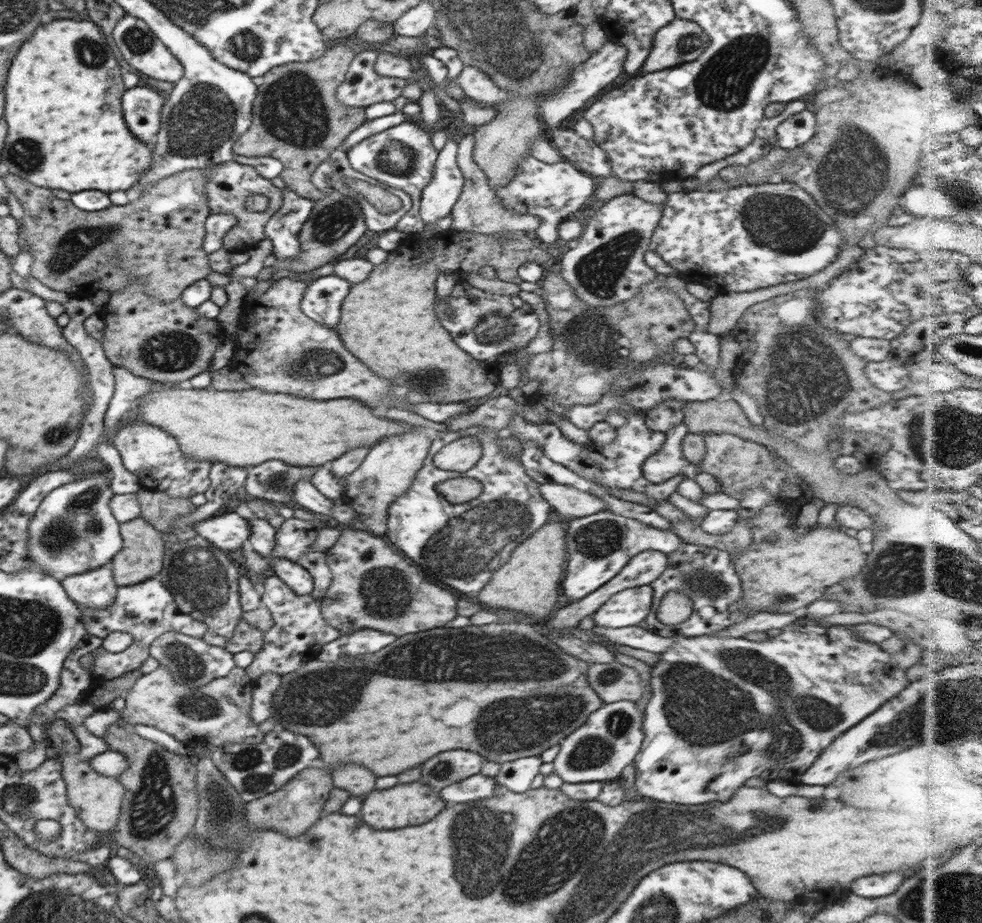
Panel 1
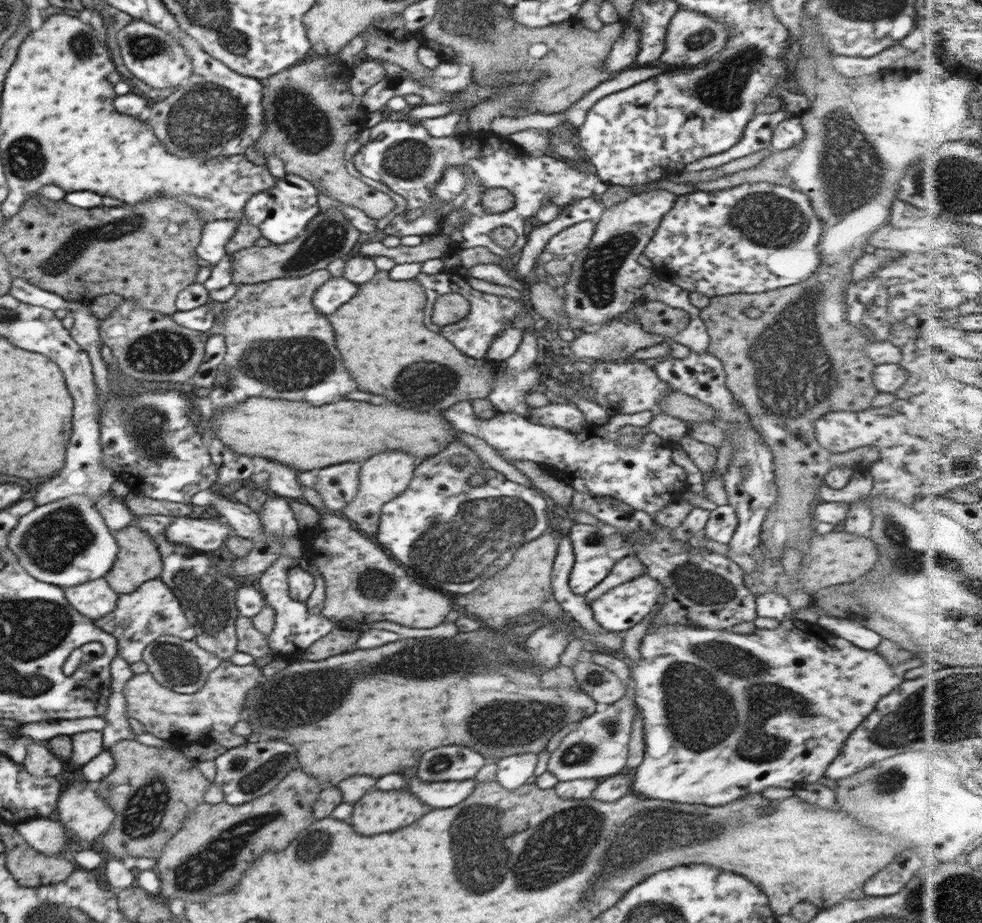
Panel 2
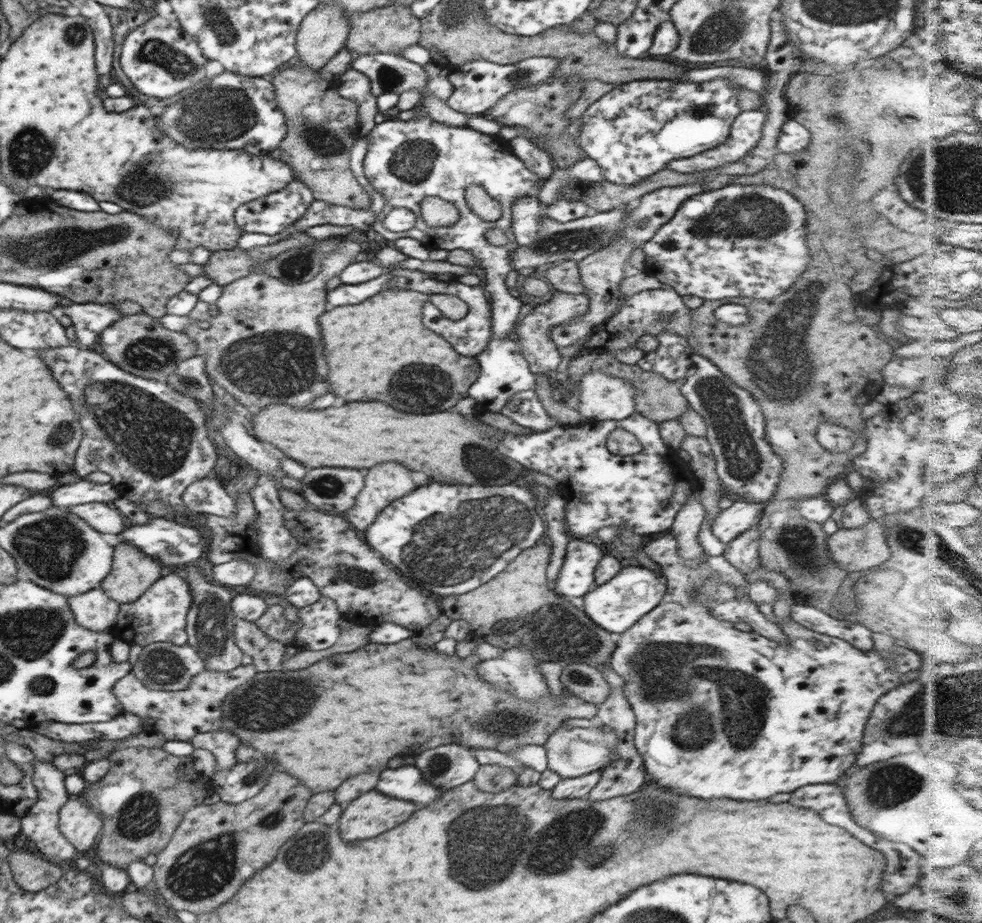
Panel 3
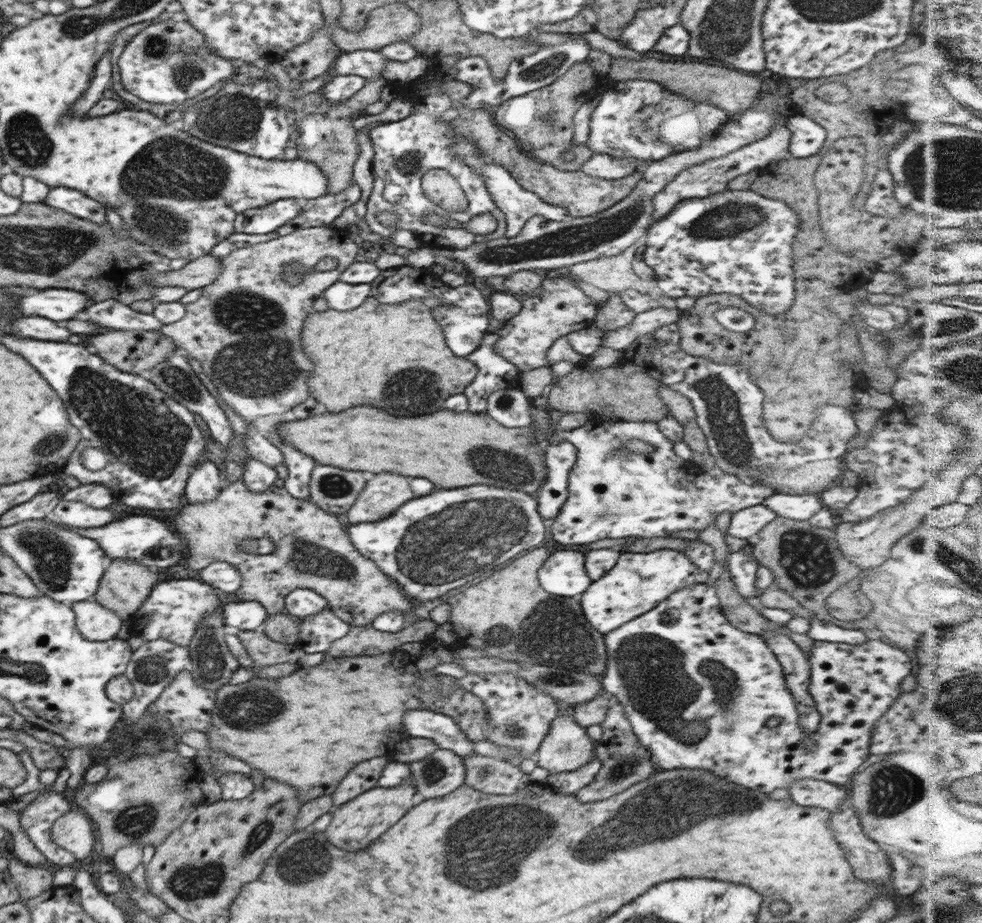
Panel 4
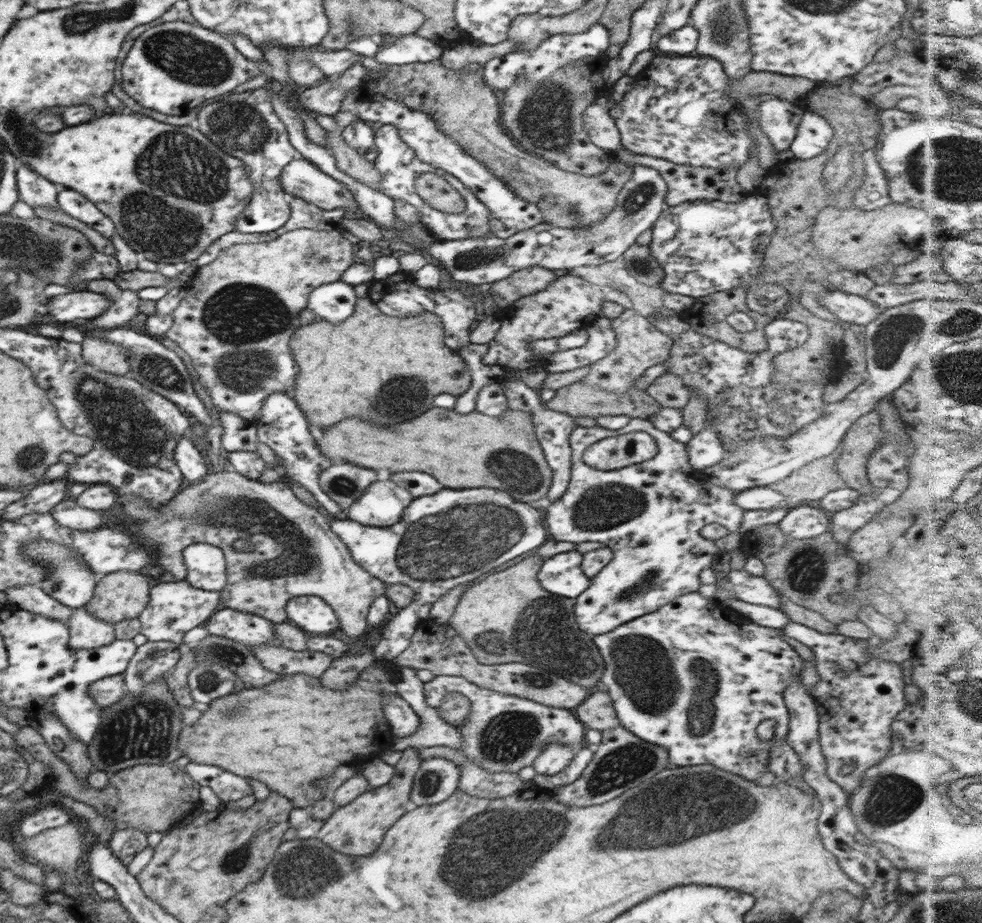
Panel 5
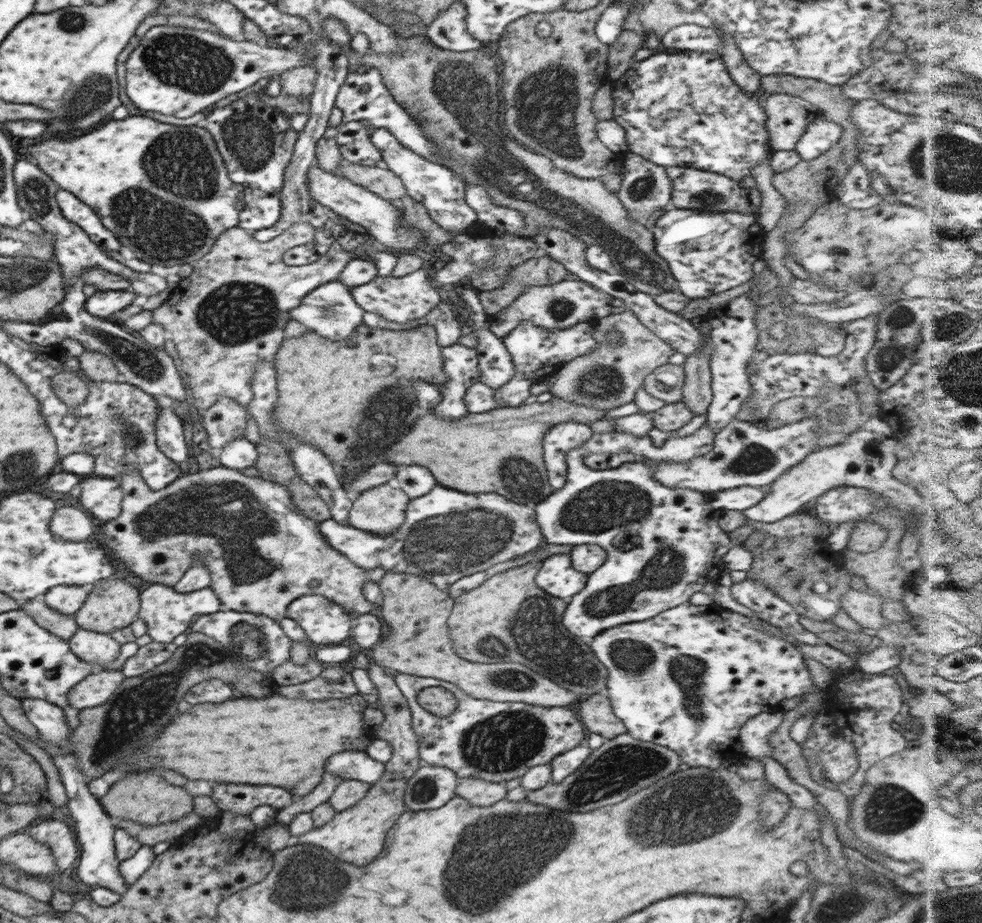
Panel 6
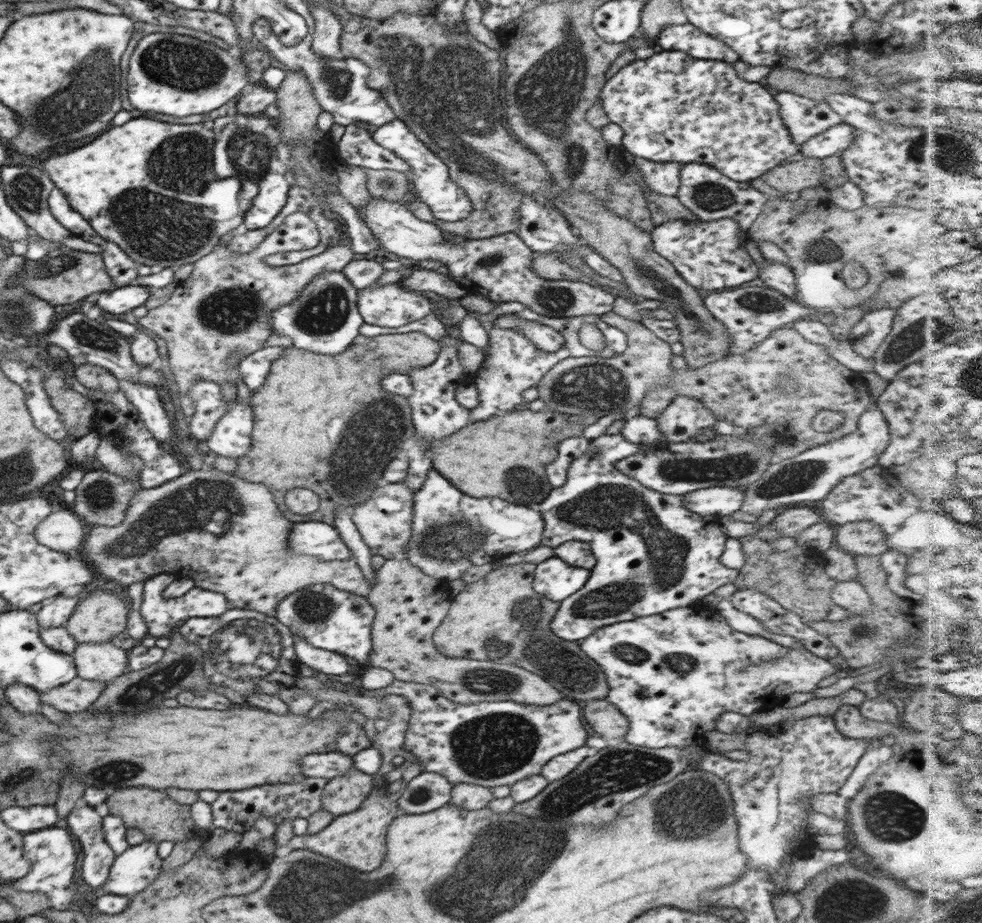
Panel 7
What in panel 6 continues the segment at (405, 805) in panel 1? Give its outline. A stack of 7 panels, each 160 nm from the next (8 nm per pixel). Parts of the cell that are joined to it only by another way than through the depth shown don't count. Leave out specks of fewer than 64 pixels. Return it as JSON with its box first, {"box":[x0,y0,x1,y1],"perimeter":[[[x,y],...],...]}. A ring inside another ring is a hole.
{"box":[286,663,421,864],"perimeter":[[[373,663],[367,670],[369,680],[377,691],[376,706],[383,714],[383,721],[372,732],[373,738],[384,740],[391,747],[391,758],[385,762],[385,772],[376,784],[370,786],[365,797],[357,801],[353,806],[334,813],[333,818],[323,826],[311,829],[299,836],[289,837],[286,846],[299,843],[312,844],[331,852],[343,862],[349,864],[367,864],[371,862],[383,848],[383,838],[397,820],[401,812],[405,812],[402,801],[403,792],[407,780],[420,768],[421,760],[417,754],[418,746],[416,736],[410,727],[410,710],[405,697],[394,683],[394,677],[383,673],[383,666]]]}

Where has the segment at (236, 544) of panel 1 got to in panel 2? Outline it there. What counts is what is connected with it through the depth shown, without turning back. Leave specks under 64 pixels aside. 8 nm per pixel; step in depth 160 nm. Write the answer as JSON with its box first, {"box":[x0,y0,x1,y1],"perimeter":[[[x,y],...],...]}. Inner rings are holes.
{"box":[164,517,232,553],"perimeter":[[[174,517],[164,528],[164,536],[170,544],[184,545],[197,553],[210,553],[232,535],[224,518],[198,519]]]}

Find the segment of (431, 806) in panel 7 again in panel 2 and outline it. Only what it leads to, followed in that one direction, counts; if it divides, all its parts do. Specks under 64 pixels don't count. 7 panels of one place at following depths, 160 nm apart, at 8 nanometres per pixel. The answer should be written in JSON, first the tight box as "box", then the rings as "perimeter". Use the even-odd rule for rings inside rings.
{"box":[415,746,485,782],"perimeter":[[[439,746],[421,756],[415,774],[423,782],[460,782],[474,779],[485,762],[482,755],[469,748]]]}

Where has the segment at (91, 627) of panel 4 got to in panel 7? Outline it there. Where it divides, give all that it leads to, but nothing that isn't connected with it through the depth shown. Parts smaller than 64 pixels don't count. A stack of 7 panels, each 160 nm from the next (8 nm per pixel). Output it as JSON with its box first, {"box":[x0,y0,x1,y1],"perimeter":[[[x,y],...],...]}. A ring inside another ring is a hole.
{"box":[72,642,128,682],"perimeter":[[[110,642],[76,643],[72,657],[76,676],[83,680],[110,682],[127,672],[128,653]]]}

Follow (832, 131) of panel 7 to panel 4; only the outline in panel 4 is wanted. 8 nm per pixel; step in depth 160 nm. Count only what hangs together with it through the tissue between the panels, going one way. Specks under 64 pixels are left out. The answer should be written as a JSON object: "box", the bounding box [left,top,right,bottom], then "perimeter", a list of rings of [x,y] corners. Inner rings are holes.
{"box":[785,115,825,157],"perimeter":[[[786,115],[785,127],[790,132],[788,151],[791,157],[811,156],[824,143],[825,129],[823,125],[805,115]]]}

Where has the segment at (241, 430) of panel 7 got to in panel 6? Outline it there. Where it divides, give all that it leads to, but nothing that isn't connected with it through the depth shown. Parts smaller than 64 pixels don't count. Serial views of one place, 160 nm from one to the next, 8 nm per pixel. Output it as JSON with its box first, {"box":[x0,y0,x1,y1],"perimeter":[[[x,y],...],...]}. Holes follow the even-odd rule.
{"box":[214,436,257,471],"perimeter":[[[243,436],[226,442],[214,455],[221,466],[238,471],[254,466],[257,451],[256,445]]]}

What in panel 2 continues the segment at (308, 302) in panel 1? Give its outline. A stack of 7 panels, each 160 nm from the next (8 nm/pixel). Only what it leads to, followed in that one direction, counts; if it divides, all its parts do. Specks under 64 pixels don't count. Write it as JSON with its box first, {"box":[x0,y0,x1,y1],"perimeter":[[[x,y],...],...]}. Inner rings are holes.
{"box":[311,277,357,316],"perimeter":[[[342,277],[331,278],[315,291],[311,298],[311,304],[317,314],[329,316],[339,309],[339,306],[353,298],[355,292],[357,292],[356,284],[348,282]]]}

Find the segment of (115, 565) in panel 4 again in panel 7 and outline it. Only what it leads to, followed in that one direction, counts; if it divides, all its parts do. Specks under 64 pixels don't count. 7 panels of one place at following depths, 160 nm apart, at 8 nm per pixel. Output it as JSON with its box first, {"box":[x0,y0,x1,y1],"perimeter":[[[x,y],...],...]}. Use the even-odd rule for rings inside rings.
{"box":[63,592,129,643],"perimeter":[[[93,592],[89,596],[81,596],[75,605],[71,616],[63,624],[67,634],[76,643],[82,642],[110,642],[110,640],[125,630],[129,601],[124,595],[115,592]]]}

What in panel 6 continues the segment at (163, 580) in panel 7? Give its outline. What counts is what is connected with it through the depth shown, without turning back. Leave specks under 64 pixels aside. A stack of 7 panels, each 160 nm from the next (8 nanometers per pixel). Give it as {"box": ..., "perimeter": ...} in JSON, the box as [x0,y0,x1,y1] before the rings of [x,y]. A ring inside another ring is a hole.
{"box":[137,583,219,643],"perimeter":[[[150,583],[138,596],[137,616],[145,622],[146,633],[151,640],[161,643],[171,643],[171,640],[187,631],[188,626],[198,617],[204,614],[213,614],[219,610],[219,599],[215,593],[207,586],[193,592],[175,592],[172,587]]]}

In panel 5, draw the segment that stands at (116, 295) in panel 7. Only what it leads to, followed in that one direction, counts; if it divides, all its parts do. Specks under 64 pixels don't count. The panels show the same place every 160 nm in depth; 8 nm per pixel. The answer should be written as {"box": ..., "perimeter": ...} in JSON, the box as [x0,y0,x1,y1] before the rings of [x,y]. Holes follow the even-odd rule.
{"box":[41,290,109,325],"perimeter":[[[86,290],[70,291],[49,298],[41,312],[57,323],[71,325],[74,322],[95,319],[105,312],[109,304],[107,296],[103,294],[94,294]]]}

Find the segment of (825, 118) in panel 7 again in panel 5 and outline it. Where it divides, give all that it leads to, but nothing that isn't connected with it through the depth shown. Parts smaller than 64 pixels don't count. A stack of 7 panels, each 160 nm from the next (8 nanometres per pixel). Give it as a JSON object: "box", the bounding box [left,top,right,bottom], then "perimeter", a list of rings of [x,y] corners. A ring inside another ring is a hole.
{"box":[758,97,805,150],"perimeter":[[[763,97],[758,103],[758,127],[777,150],[787,150],[796,133],[805,107],[779,99]]]}

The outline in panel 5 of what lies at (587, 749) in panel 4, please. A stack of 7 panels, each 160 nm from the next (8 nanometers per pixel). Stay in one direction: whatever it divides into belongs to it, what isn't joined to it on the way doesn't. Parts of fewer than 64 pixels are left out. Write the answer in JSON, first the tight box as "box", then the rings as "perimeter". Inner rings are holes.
{"box":[530,741,580,776],"perimeter":[[[562,741],[550,742],[530,764],[535,771],[535,775],[552,776],[561,772],[571,760],[573,760],[574,752],[580,746],[565,746]]]}

